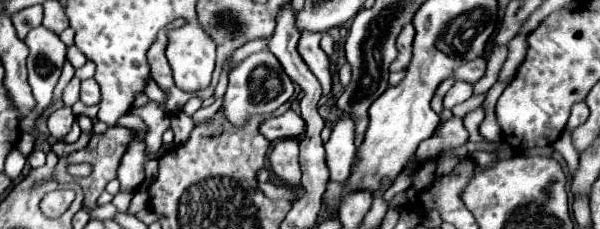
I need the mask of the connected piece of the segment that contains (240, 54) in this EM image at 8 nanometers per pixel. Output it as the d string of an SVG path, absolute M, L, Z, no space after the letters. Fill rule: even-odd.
M255 39L237 49L232 56L229 73L242 61L255 51L268 47L269 39Z

